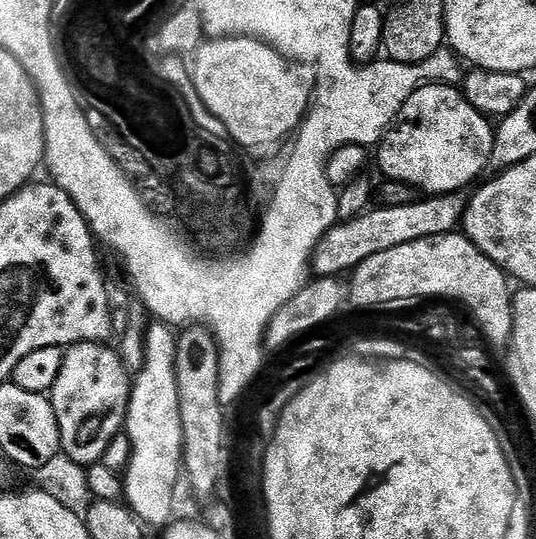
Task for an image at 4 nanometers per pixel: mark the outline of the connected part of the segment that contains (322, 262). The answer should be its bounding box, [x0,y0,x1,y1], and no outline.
[312,193,466,277]

